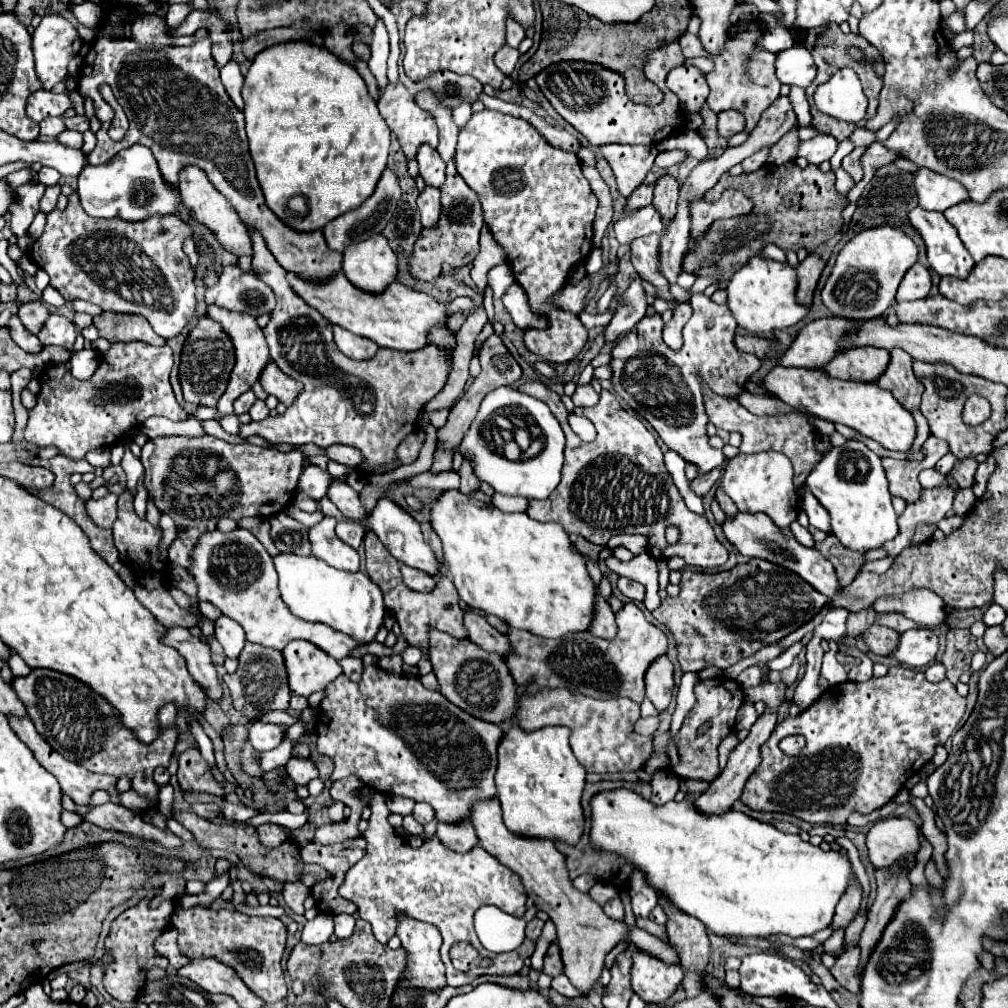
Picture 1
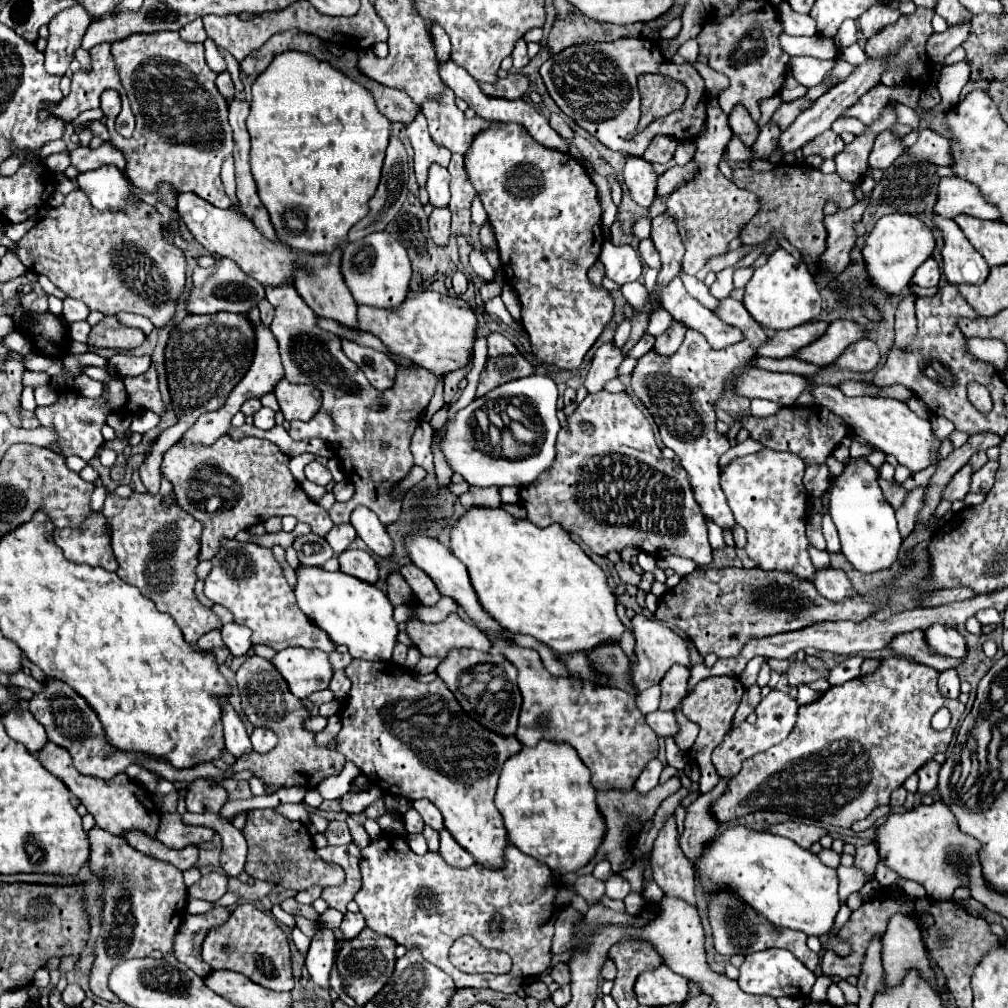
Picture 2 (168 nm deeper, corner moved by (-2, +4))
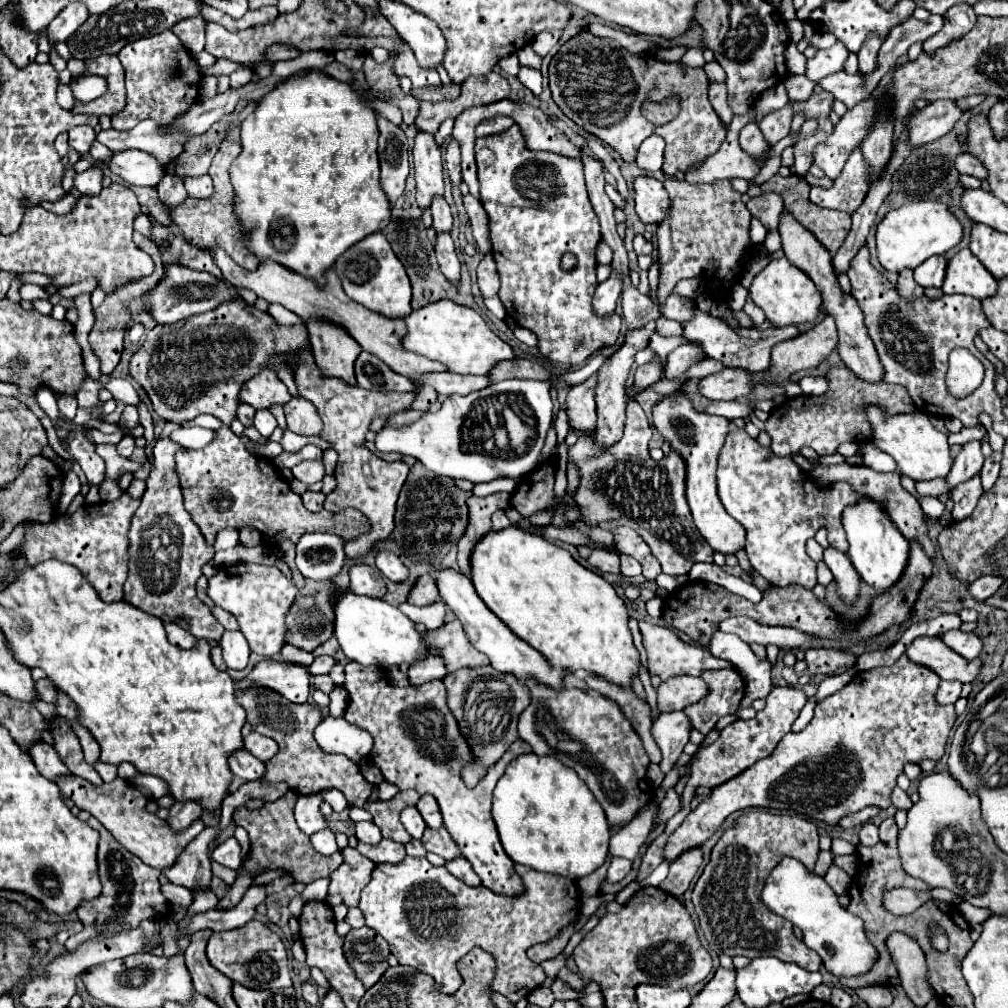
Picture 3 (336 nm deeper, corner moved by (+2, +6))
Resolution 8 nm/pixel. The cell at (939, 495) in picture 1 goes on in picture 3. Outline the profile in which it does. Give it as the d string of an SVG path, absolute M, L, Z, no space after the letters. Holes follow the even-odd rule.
M971 441L963 445L963 451L957 455L957 461L953 463L953 469L949 471L947 485L949 491L953 491L953 487L957 487L959 483L971 479L973 475L977 475L983 467L983 455L981 455L981 443L979 441Z

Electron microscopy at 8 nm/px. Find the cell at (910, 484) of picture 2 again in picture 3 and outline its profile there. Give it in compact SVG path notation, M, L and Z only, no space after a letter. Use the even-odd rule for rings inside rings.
M931 479L931 481L917 481L915 489L919 495L929 495L929 497L939 497L941 493L947 493L947 483L945 479Z

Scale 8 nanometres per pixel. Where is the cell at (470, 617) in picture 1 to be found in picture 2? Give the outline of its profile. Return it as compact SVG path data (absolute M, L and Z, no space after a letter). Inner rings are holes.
M491 639L491 643L519 669L523 707L515 737L527 747L535 747L541 739L567 743L589 767L591 783L597 791L631 791L647 763L659 753L657 735L653 735L645 723L645 715L637 709L635 695L625 695L625 691L617 691L613 687L599 687L585 679L553 677L543 667L537 651L505 643L505 639Z

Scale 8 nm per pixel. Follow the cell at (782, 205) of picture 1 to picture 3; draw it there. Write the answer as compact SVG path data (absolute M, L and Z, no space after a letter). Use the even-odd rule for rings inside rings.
M775 175L771 181L767 181L765 185L757 185L755 181L749 181L749 195L751 197L759 197L763 195L765 191L775 191L783 197L783 209L787 213L791 213L801 225L805 225L805 229L813 231L813 235L817 237L817 241L821 241L821 245L825 245L825 249L833 255L837 253L837 249L843 245L849 229L851 229L851 215L847 213L839 213L839 211L831 211L831 209L821 209L817 205L813 205L809 201L809 189L811 185L805 181L805 177L797 177L797 175L791 175L791 177L779 177Z

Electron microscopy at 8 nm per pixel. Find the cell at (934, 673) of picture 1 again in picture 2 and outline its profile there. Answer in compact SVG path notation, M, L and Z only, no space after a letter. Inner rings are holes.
M943 671L939 673L939 693L947 699L959 699L959 677L957 671Z

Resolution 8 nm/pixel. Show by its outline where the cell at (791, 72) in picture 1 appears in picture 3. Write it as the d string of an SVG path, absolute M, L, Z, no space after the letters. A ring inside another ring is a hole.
M837 43L833 47L829 47L829 49L819 49L813 59L807 59L805 77L819 83L823 77L841 71L847 55L849 55L849 51L847 51L847 47L843 43Z

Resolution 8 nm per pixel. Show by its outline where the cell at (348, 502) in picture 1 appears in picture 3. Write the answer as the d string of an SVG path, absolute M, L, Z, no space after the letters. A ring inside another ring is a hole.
M377 549L375 561L377 561L377 569L379 569L387 579L391 579L391 581L395 581L395 583L405 581L407 575L409 575L409 571L407 571L407 567L401 563L401 559L399 559L395 553L387 551L387 549Z

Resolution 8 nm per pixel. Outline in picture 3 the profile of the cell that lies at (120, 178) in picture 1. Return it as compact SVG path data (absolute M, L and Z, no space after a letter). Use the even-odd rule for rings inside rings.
M91 167L83 173L75 175L75 187L79 189L81 195L97 195L103 189L103 169Z

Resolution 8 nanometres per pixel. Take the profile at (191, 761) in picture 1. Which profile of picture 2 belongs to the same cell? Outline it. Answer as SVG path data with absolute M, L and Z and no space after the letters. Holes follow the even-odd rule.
M205 779L193 781L185 797L189 813L219 813L225 801L227 801L227 791L221 787L213 787L211 781Z

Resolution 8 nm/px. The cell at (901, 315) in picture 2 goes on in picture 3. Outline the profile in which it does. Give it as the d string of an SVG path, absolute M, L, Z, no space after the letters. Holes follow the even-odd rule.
M903 269L899 273L899 281L897 281L895 289L897 289L899 297L905 299L905 301L915 301L917 297L923 297L923 287L913 281L913 271L911 269Z

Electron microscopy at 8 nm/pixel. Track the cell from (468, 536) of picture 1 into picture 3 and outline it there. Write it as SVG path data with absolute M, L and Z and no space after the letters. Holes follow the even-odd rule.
M509 525L507 529L499 529L499 531L491 529L485 537L481 537L481 541L477 541L477 547L473 547L473 557L469 559L469 563L471 563L471 579L457 573L453 567L439 567L437 571L433 571L433 577L437 581L441 599L463 623L463 629L471 645L481 653L485 653L497 671L513 673L519 681L527 677L535 677L553 689L563 687L565 667L567 671L587 671L591 675L605 677L623 687L631 685L631 677L637 675L637 667L639 667L639 651L635 649L631 631L627 627L629 613L625 601L617 595L611 583L607 583L603 577L579 565L567 549L549 543L545 537L537 533L529 533Z

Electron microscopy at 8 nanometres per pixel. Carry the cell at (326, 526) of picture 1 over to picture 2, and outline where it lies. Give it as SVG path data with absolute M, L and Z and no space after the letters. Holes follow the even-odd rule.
M347 549L339 555L339 561L341 561L341 571L345 571L347 575L353 575L371 585L375 585L379 581L377 563L367 551Z

